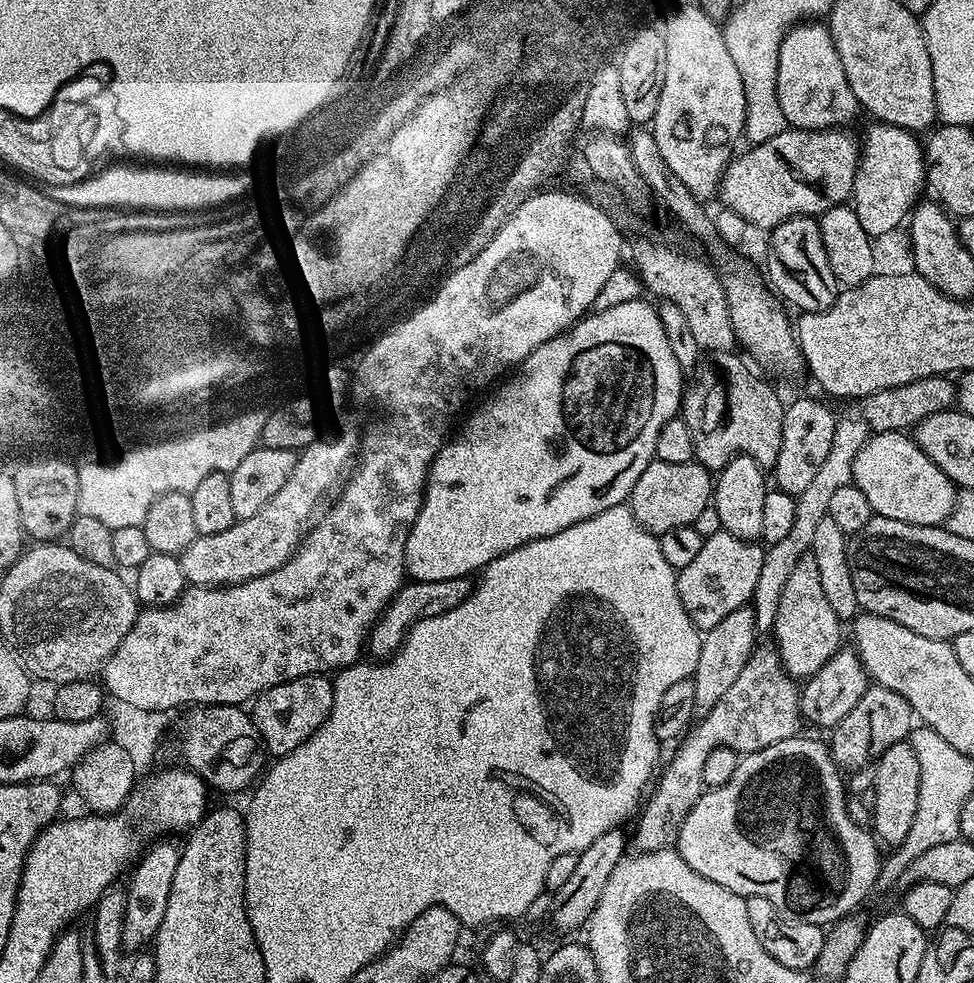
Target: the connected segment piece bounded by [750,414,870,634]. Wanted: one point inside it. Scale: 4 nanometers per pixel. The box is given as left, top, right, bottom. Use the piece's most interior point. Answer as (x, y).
(852, 432)

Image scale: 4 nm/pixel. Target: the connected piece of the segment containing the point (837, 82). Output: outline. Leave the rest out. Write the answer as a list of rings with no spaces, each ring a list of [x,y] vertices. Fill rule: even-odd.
[[[801,22],[784,35],[778,50],[776,93],[778,106],[782,106],[782,114],[786,114],[786,122],[793,128],[840,128],[848,126],[858,113],[854,90],[846,82],[846,70],[842,70],[832,33],[820,22]]]

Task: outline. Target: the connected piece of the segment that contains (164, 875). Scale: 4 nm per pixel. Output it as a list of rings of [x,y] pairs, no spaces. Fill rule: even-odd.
[[[168,842],[153,843],[131,869],[132,882],[126,886],[128,898],[126,918],[122,926],[125,949],[147,949],[155,941],[162,926],[162,917],[166,915],[166,905],[170,902],[170,886],[174,886],[174,873],[177,872],[180,861],[180,848],[164,843]]]

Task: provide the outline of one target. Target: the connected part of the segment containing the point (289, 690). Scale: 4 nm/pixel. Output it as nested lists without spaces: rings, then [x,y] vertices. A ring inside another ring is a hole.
[[[327,675],[303,676],[285,684],[266,688],[255,697],[250,715],[256,723],[260,741],[273,757],[289,756],[324,725],[332,709],[332,680]]]

